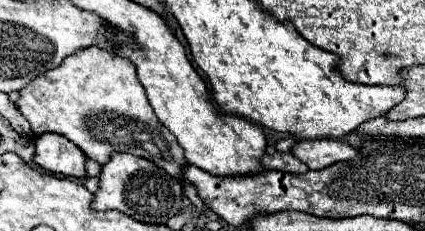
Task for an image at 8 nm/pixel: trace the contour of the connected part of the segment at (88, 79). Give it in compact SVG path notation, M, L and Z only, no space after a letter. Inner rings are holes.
M91 46L67 56L57 68L33 78L19 90L17 110L31 124L33 136L57 132L79 146L85 156L99 164L109 162L113 152L129 152L153 160L159 168L179 178L187 160L175 136L157 120L145 90L135 74L135 66L101 46Z

